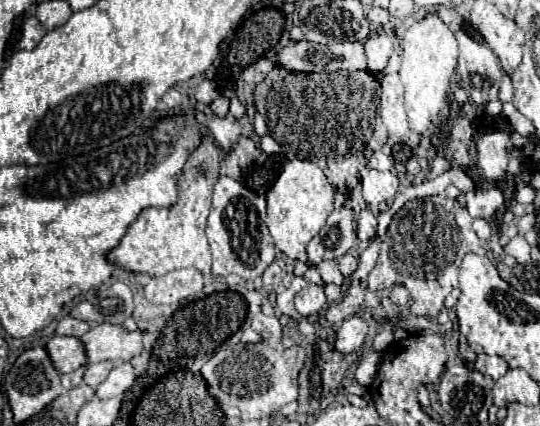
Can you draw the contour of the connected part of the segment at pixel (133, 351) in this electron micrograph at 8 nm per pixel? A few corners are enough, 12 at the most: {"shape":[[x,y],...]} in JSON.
{"shape":[[102,322],[82,336],[88,364],[132,360],[146,330]]}

